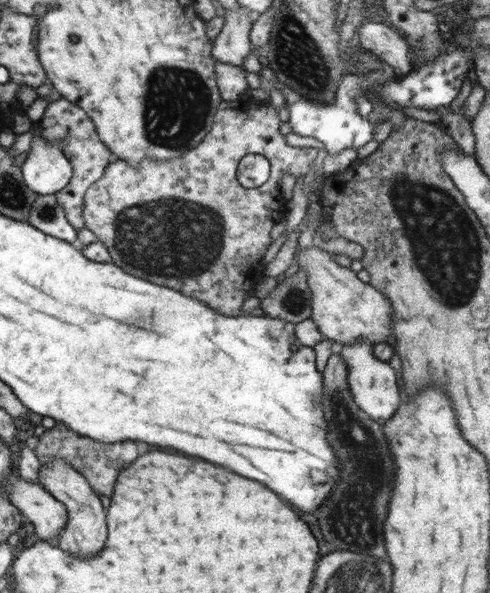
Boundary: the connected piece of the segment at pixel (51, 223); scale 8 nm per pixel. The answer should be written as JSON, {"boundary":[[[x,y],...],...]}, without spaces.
{"boundary":[[[36,194],[28,223],[41,232],[75,244],[78,231],[67,220],[63,207],[57,202],[56,194]]]}

